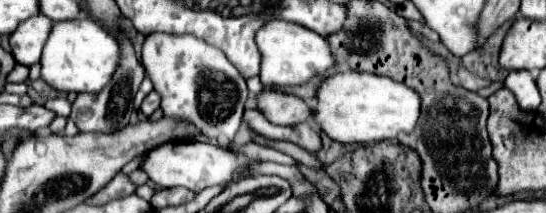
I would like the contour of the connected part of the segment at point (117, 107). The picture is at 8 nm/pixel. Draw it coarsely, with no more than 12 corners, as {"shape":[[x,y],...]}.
{"shape":[[133,46],[99,94],[79,94],[79,132],[113,134],[129,124],[145,68]]}

